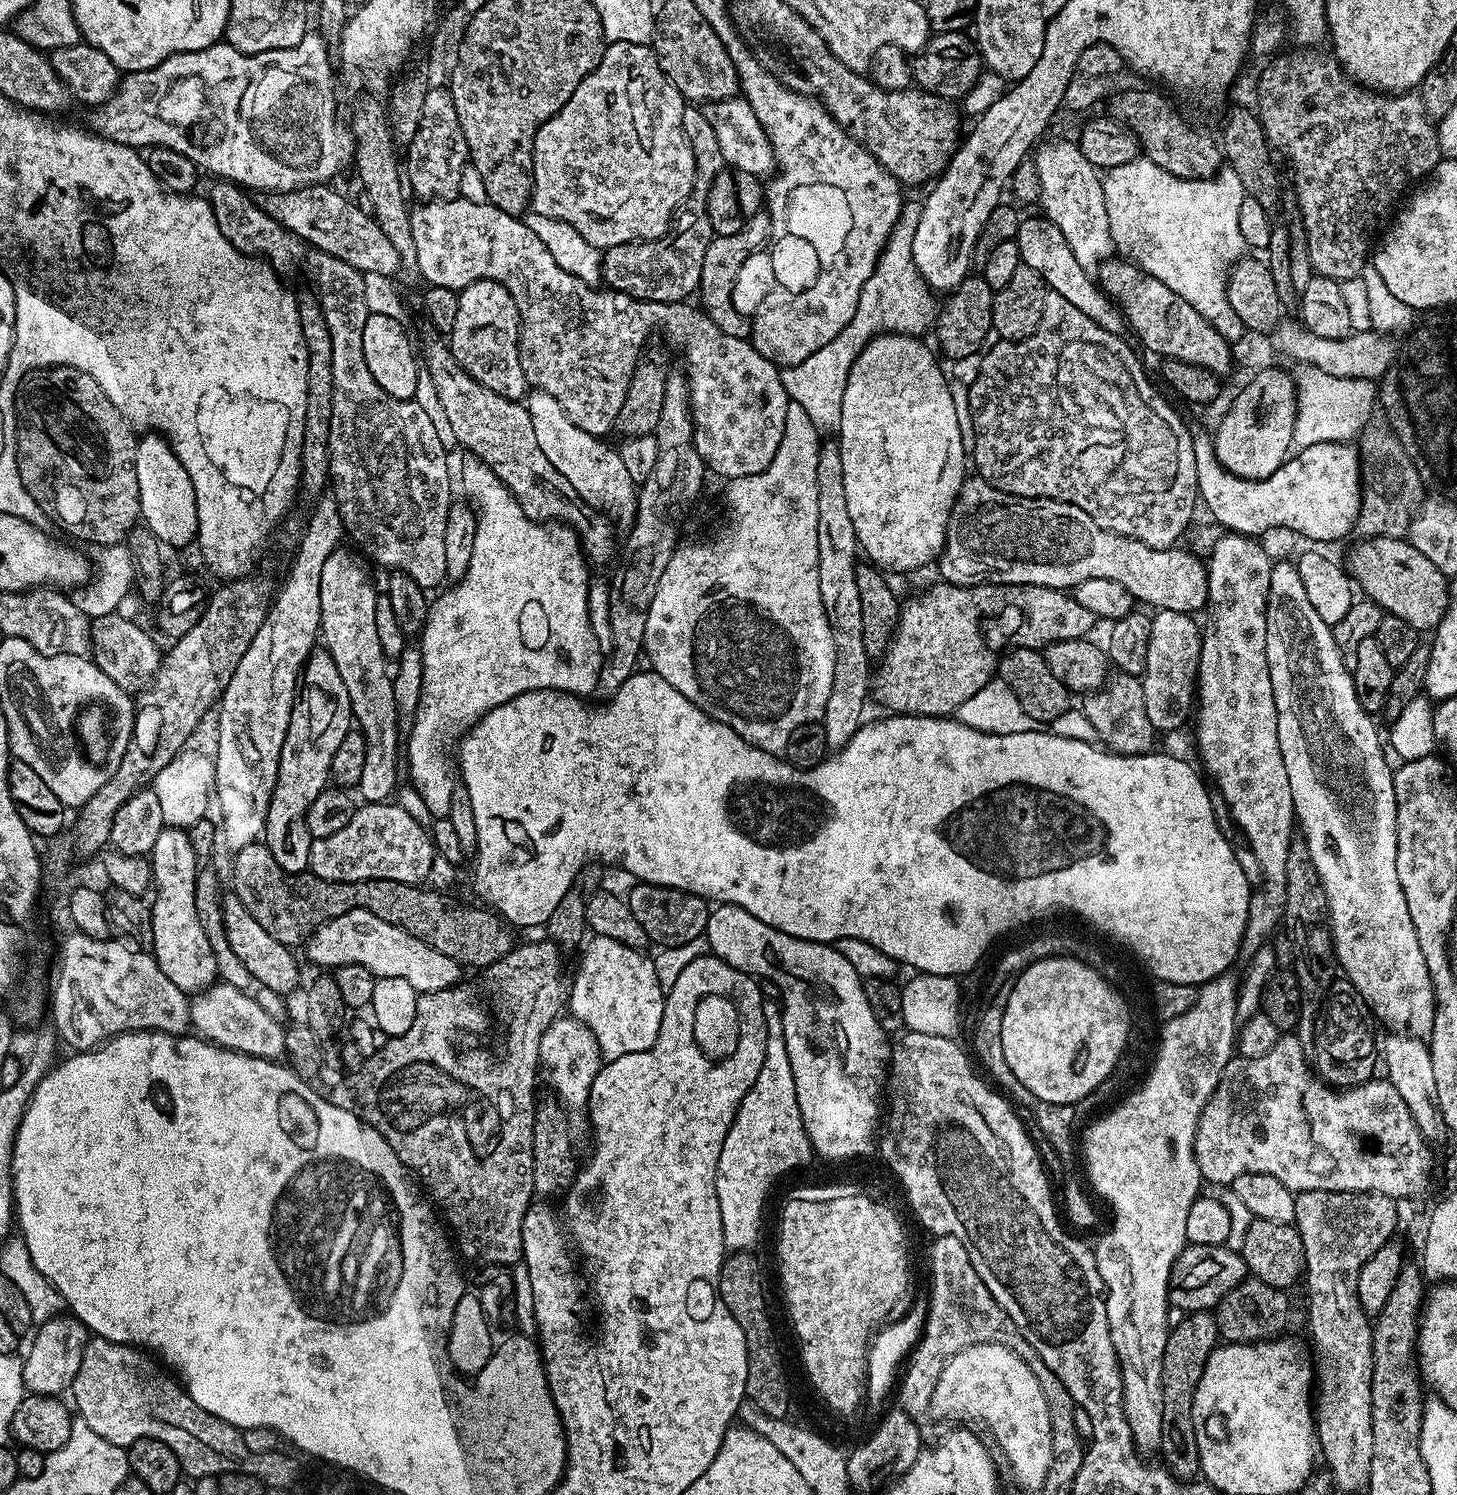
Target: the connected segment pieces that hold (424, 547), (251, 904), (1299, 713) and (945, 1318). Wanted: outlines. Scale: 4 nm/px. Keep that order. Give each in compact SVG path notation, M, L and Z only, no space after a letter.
M327 254L319 257L320 265L316 268L316 285L314 291L319 299L326 324L332 335L332 357L330 358L330 374L334 378L334 398L330 406L330 438L328 439L328 475L330 477L330 492L336 497L336 505L340 511L340 517L344 523L344 530L347 539L353 540L355 547L362 550L363 555L369 561L381 564L384 570L395 570L410 574L414 582L425 590L431 588L439 589L448 580L446 574L446 522L448 521L448 511L454 503L452 497L452 480L448 477L448 452L444 449L444 440L440 437L440 432L436 429L436 424L432 421L432 416L419 404L419 399L399 400L392 397L375 381L370 374L370 368L366 364L366 357L363 354L362 336L365 329L366 320L369 316L365 302L365 291L363 289L364 273L359 272L354 266L350 266L346 261L339 260Z
M263 842L237 848L234 856L236 856L236 861L232 864L231 891L240 899L242 906L246 906L246 910L250 910L250 914L254 914L254 919L261 924L262 930L266 930L266 934L274 934L274 938L278 938L278 942L283 944L303 945L325 920L333 920L350 910L366 910L370 914L382 918L382 922L390 922L390 926L398 926L402 930L414 934L414 938L418 938L422 942L426 942L426 946L446 954L446 958L454 958L454 962L458 962L462 966L468 967L469 964L472 968L486 970L491 964L505 959L513 951L513 929L497 913L484 906L467 908L464 904L448 905L444 901L443 894L435 892L434 889L428 888L429 886L407 884L397 880L359 880L353 884L343 884L337 880L323 880L308 872L293 874L282 870L282 866L278 866L278 862L274 862L274 854L270 854L270 850Z
M1273 563L1270 574L1270 590L1266 602L1266 654L1270 666L1270 682L1274 690L1274 706L1278 718L1278 746L1282 750L1282 762L1286 762L1286 778L1290 778L1290 794L1292 805L1296 811L1295 819L1302 833L1304 845L1310 850L1310 858L1318 870L1322 886L1326 890L1328 903L1328 922L1332 929L1332 945L1336 948L1336 962L1343 975L1358 990L1358 994L1369 1008L1377 1021L1389 1024L1389 1029L1403 1030L1410 1036L1428 1038L1432 1033L1432 1019L1435 1018L1436 991L1432 985L1432 975L1422 958L1422 946L1418 946L1418 934L1414 934L1414 922L1410 922L1410 910L1406 906L1406 894L1402 894L1402 882L1398 882L1398 834L1396 833L1396 799L1394 798L1393 772L1387 768L1380 749L1381 733L1376 733L1373 717L1358 702L1358 694L1354 690L1354 682L1350 668L1344 664L1343 658L1332 636L1332 629L1318 613L1310 606L1310 598L1306 598L1306 590L1302 590L1302 578L1298 574L1295 563Z
M936 1236L933 1241L932 1292L930 1291L928 1301L927 1320L919 1338L919 1343L916 1344L907 1357L906 1367L902 1372L904 1381L901 1379L898 1384L898 1392L900 1390L899 1407L907 1416L913 1418L929 1415L934 1386L938 1386L938 1378L942 1374L944 1364L955 1352L960 1352L963 1348L969 1348L975 1344L998 1343L1015 1346L1014 1351L1023 1360L1032 1360L1032 1356L1039 1356L1038 1350L1034 1350L1034 1346L1030 1346L1030 1342L1020 1339L1020 1331L1018 1326L1014 1326L1010 1314L1006 1314L1006 1310L1002 1310L1002 1306L998 1306L994 1294L990 1294L990 1290L986 1290L986 1282L982 1282L982 1278L978 1278L978 1270L974 1270L974 1266L970 1262L970 1254L966 1254L966 1246L962 1246L962 1242L958 1242L958 1238L953 1236Z

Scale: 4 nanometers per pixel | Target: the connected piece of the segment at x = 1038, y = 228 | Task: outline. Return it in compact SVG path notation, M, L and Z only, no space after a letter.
M1045 216L1021 219L1015 241L1019 246L1021 263L1038 272L1051 291L1061 294L1062 298L1073 303L1078 310L1081 310L1082 314L1086 314L1092 321L1097 322L1098 326L1102 326L1108 333L1116 335L1125 333L1126 322L1121 311L1093 280L1093 277L1082 270L1078 258L1074 256L1073 250L1066 242L1066 236L1052 220Z

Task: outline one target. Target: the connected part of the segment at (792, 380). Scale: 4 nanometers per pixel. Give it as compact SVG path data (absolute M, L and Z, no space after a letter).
M912 202L905 203L904 207L901 208L898 222L886 242L884 253L881 254L879 262L876 263L874 274L870 274L866 286L862 286L862 294L858 298L858 308L854 310L854 318L850 318L850 322L842 332L830 342L826 342L826 346L822 346L822 350L814 350L814 354L810 354L810 358L797 364L789 364L781 371L780 377L789 401L802 406L802 410L806 410L806 414L810 417L810 422L814 422L814 426L819 428L821 433L831 433L828 432L831 428L832 431L839 429L842 418L842 394L846 394L846 378L850 374L858 354L871 340L881 334L920 338L925 335L923 332L927 328L929 331L933 327L938 315L938 304L932 301L933 289L929 288L928 283L920 277L920 272L912 260L914 230L916 223L920 221L920 210L921 205L919 203L912 204Z

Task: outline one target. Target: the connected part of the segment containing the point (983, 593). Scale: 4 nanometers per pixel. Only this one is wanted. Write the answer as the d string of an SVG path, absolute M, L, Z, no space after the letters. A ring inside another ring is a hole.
M939 582L933 586L929 592L924 592L921 596L916 596L913 600L904 600L900 617L896 623L896 632L892 636L892 640L888 644L888 649L884 655L879 657L877 666L875 665L874 674L870 680L870 696L873 701L877 700L882 707L888 708L892 714L907 714L909 716L946 716L951 717L960 707L962 702L966 702L966 698L974 698L974 694L978 694L978 690L982 690L982 686L986 686L997 675L998 665L1002 659L1002 654L1007 653L1014 648L1034 648L1043 649L1045 646L1058 642L1059 640L1079 640L1087 637L1088 632L1094 623L1094 617L1090 610L1086 610L1086 606L1082 606L1076 601L1075 595L1069 594L1067 591L1059 588L1043 588L1042 586L1034 586L1033 584L950 584L947 582Z

